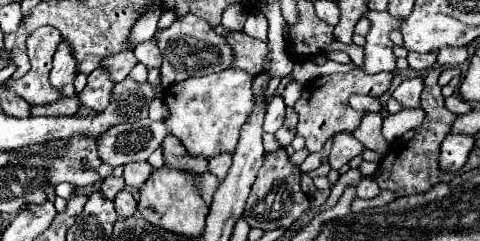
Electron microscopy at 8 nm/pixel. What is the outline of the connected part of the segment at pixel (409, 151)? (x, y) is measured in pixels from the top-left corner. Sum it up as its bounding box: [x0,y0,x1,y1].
[370,66,456,196]

